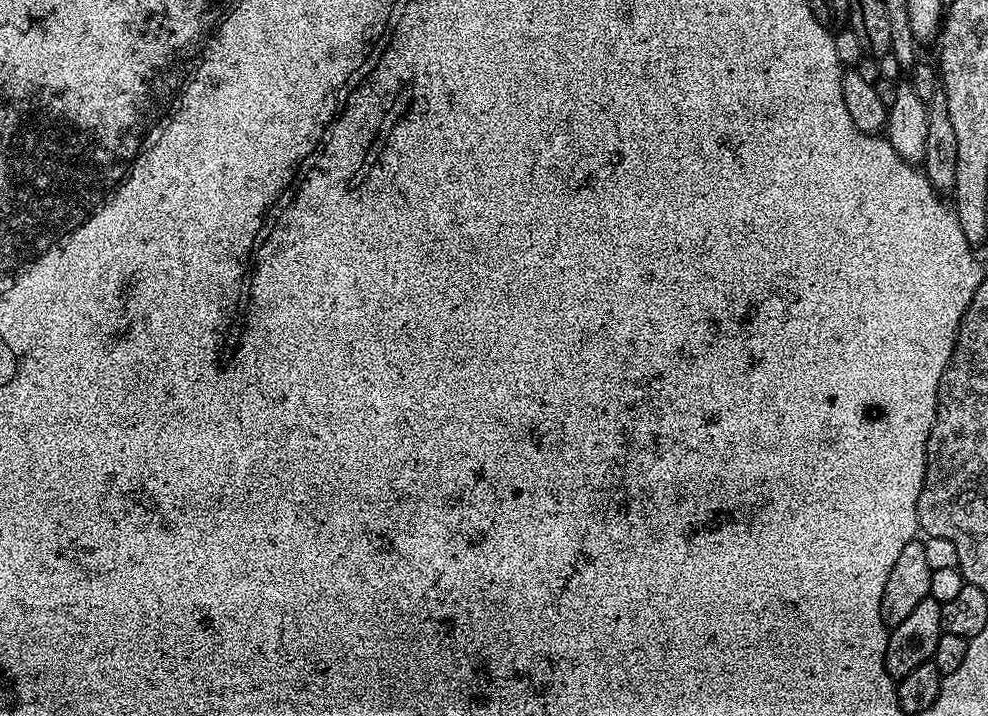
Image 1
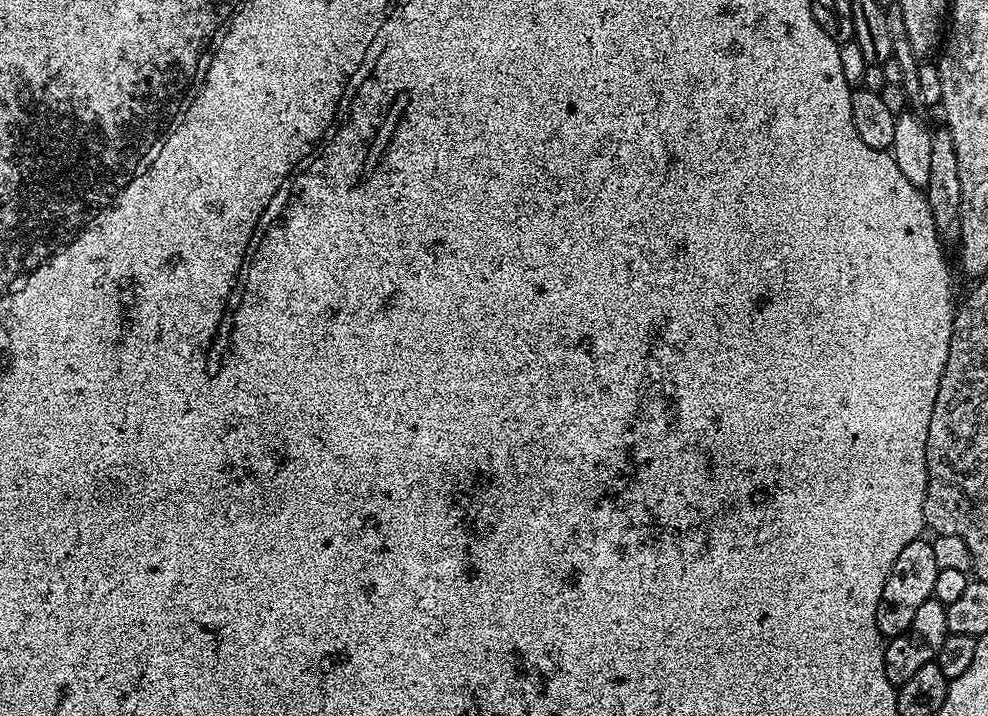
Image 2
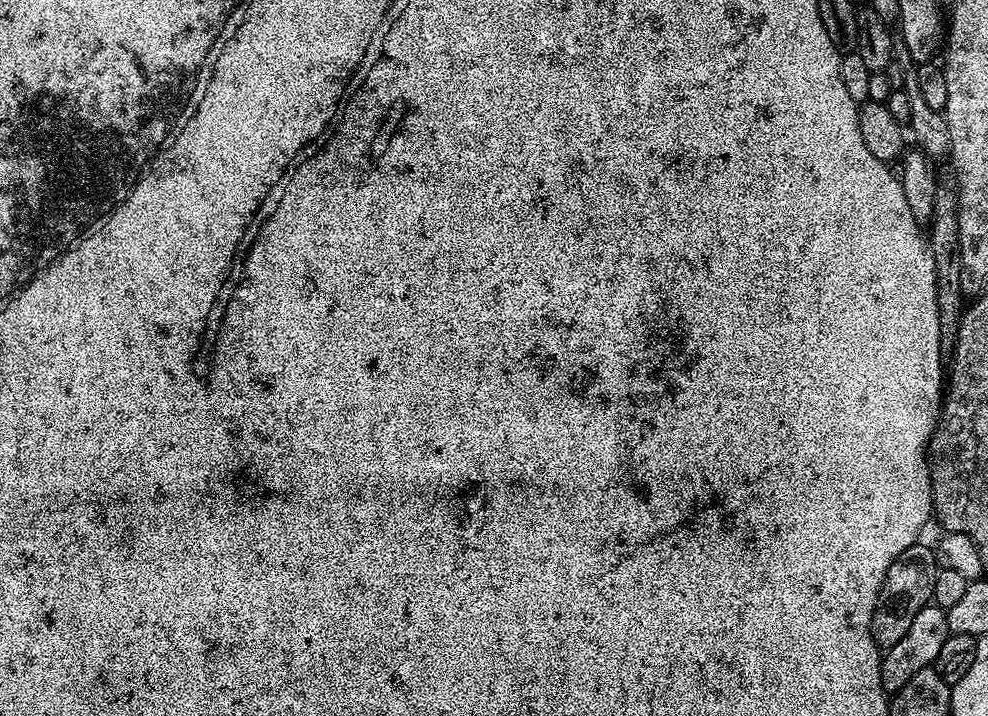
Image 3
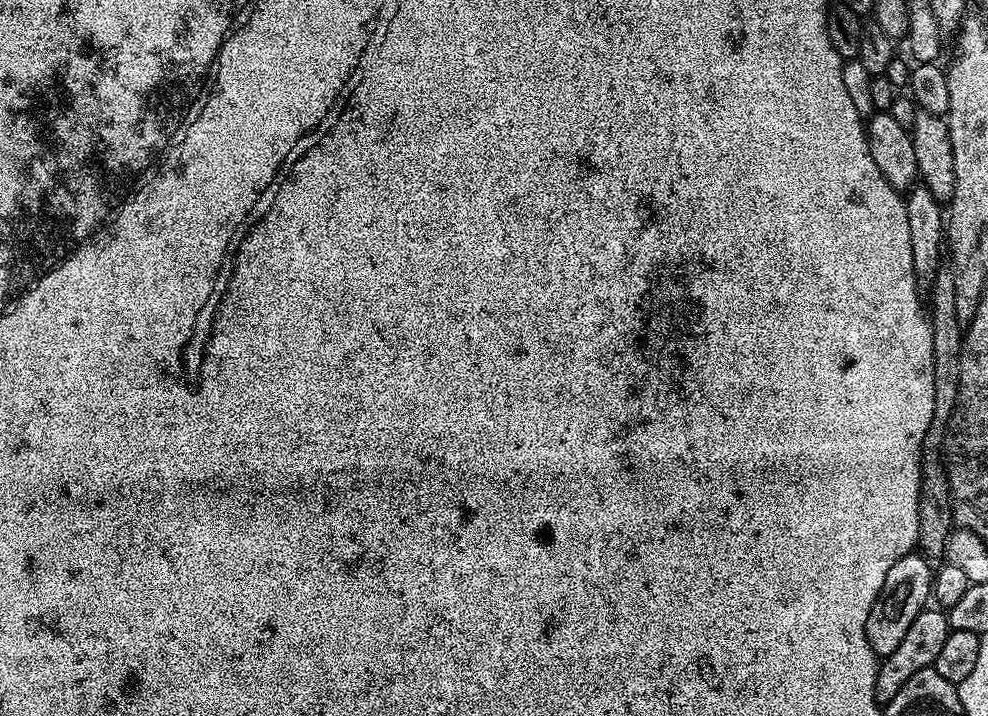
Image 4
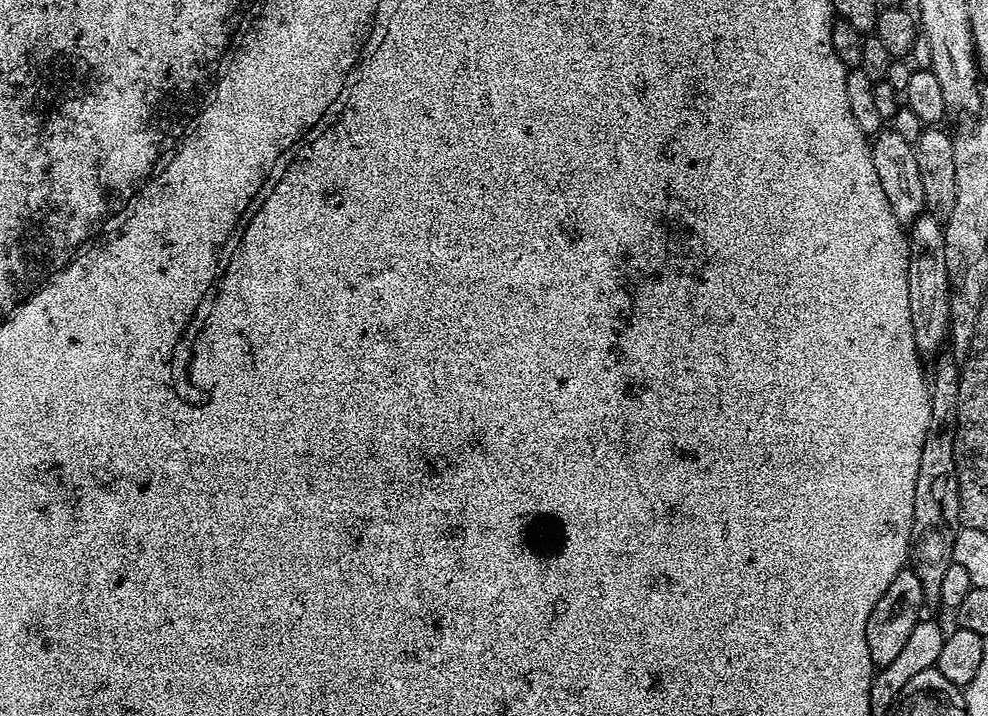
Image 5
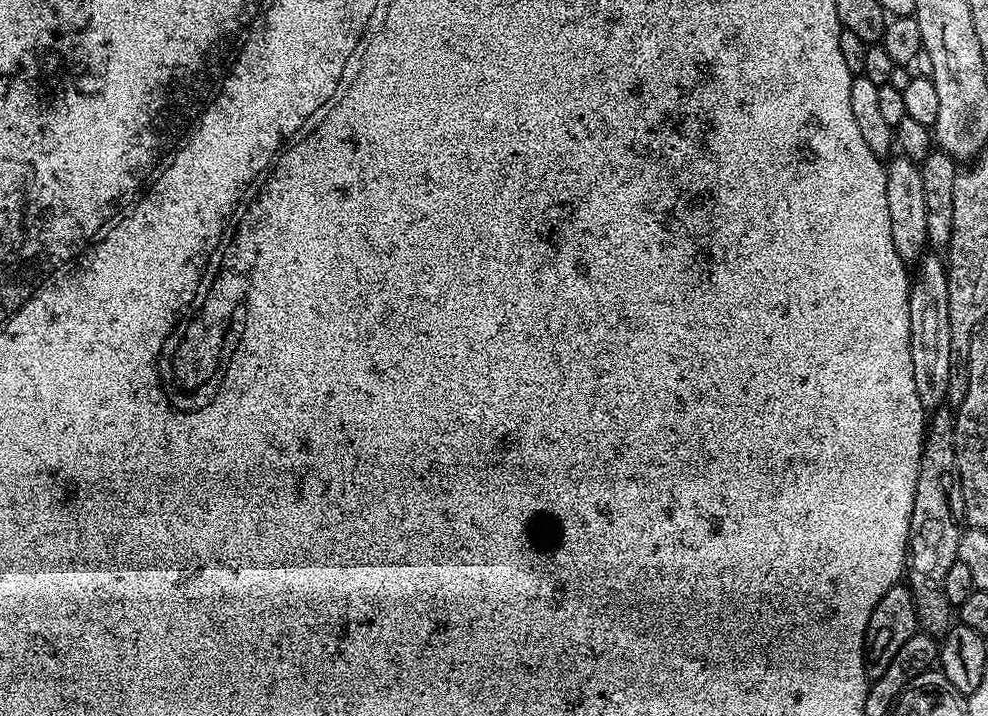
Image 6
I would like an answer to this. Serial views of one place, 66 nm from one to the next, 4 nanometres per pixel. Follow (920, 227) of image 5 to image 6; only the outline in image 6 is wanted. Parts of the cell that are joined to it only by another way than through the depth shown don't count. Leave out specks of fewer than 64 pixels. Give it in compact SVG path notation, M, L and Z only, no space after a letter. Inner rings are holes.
M932 255L936 256L920 257L908 290L910 362L914 362L914 384L918 386L920 401L926 410L935 410L947 401L948 379L952 373L948 265L943 255Z

